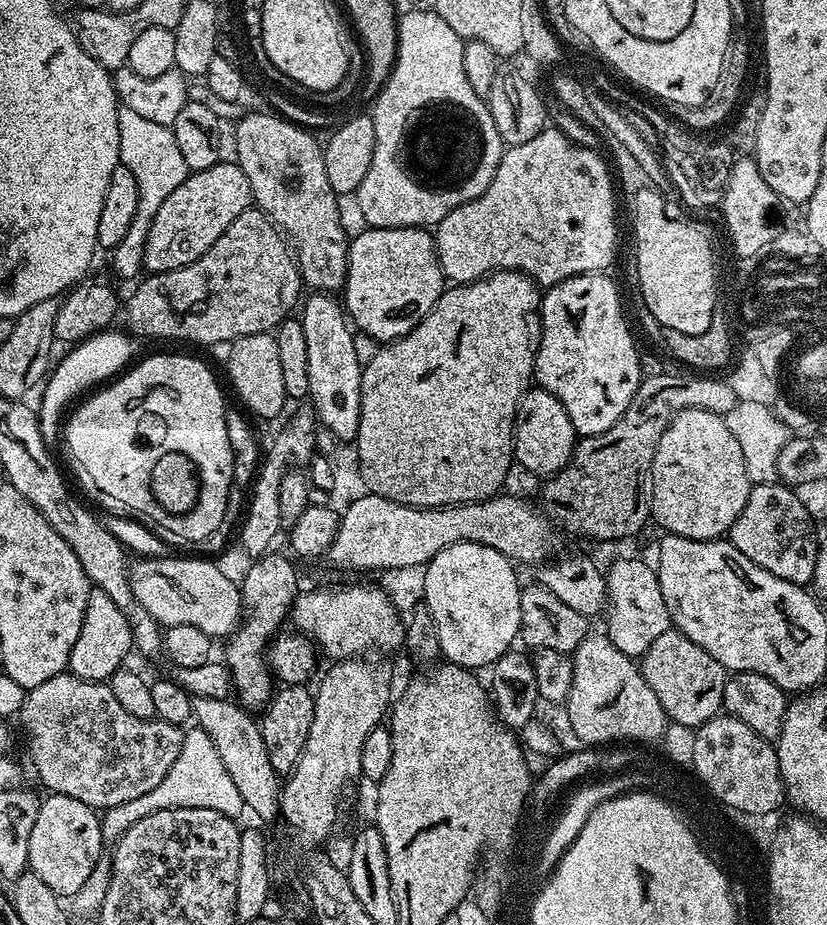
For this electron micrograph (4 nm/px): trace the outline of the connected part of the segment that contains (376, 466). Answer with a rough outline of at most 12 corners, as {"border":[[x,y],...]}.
{"border":[[445,287],[360,374],[369,493],[475,504],[514,468],[541,289]]}

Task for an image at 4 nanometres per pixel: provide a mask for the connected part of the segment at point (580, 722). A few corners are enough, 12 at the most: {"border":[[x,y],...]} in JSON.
{"border":[[607,634],[571,653],[584,746],[663,741],[670,721]]}

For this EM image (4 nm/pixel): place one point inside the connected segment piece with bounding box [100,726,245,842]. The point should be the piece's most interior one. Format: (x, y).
(197, 780)

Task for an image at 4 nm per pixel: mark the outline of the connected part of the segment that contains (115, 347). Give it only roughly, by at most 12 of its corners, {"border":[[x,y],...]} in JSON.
{"border":[[107,328],[71,347],[43,385],[36,412],[48,447],[66,411],[131,365],[129,333]]}

